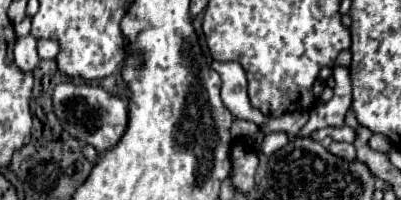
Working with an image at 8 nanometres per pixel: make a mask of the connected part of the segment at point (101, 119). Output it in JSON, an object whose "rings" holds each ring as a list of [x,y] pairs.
{"rings":[[[57,84],[53,90],[53,112],[69,136],[77,138],[79,142],[91,144],[93,148],[97,148],[97,152],[115,146],[115,142],[119,142],[119,138],[123,136],[123,130],[127,128],[127,104],[119,96],[109,94],[101,86],[93,84]]]}

